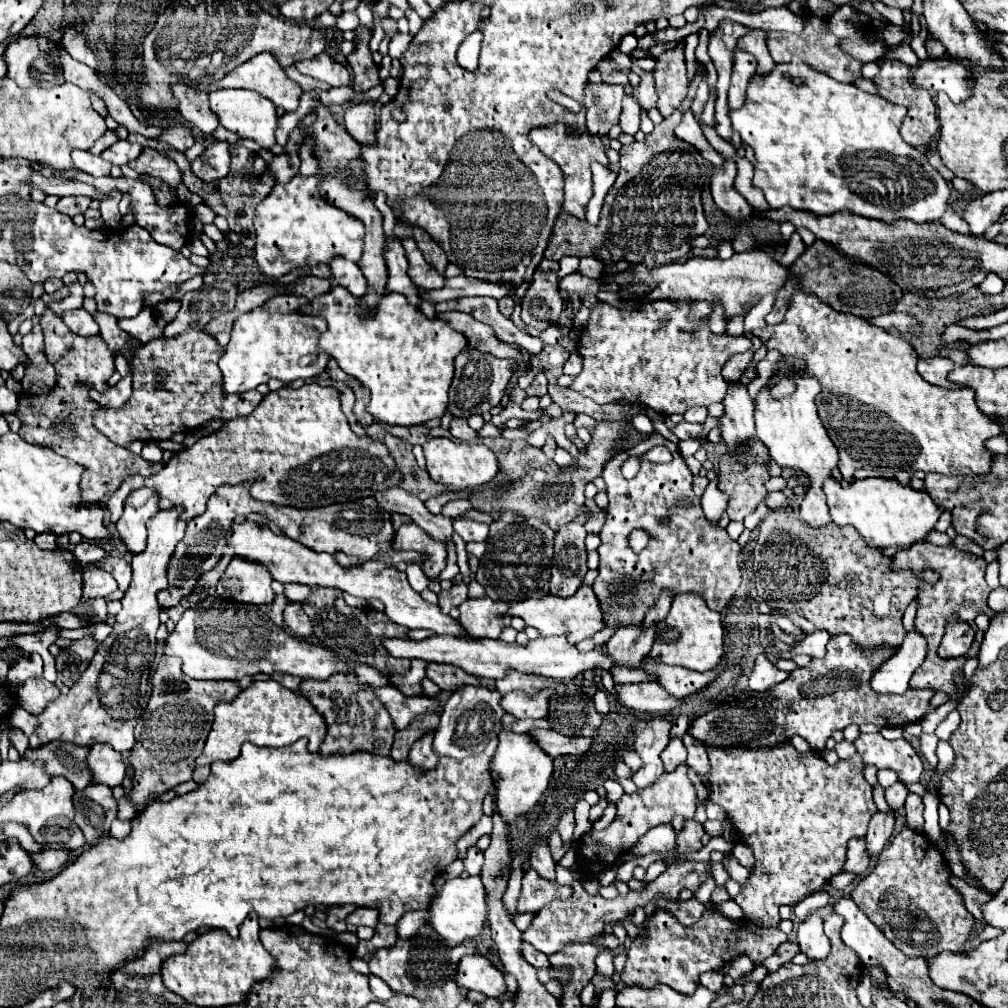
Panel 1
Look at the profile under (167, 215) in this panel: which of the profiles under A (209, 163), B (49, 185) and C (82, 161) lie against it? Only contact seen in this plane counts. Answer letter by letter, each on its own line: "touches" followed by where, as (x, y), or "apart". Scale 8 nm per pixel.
A: apart
B: touches (67, 178)
C: touches (90, 174)

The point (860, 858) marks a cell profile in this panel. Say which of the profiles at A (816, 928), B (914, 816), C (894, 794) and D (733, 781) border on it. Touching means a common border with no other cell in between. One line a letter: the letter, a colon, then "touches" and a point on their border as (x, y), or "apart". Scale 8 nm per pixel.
A: apart
B: apart
C: apart
D: touches (846, 850)

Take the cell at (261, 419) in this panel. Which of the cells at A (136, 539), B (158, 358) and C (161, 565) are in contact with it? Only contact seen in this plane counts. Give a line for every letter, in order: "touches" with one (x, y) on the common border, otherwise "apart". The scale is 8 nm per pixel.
A: touches (131, 493)
B: touches (245, 415)
C: touches (180, 512)

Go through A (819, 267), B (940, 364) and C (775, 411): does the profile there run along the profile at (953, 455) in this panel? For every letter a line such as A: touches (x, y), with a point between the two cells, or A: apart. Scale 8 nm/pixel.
A: touches (818, 297)
B: touches (930, 382)
C: touches (820, 418)

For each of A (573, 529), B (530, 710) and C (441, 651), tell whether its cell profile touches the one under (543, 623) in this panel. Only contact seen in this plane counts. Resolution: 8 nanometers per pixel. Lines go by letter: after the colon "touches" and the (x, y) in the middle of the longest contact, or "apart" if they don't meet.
A: touches (566, 597)
B: apart
C: touches (558, 636)

